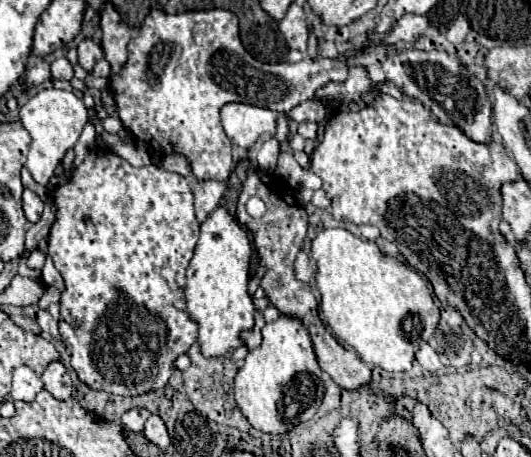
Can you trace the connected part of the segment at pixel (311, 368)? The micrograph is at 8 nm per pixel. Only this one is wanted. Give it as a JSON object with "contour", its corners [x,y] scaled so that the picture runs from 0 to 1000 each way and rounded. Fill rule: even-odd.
{"contour":[[[525,689],[522,702],[499,707],[495,716],[495,751],[476,764],[465,781],[458,803],[446,812],[443,821],[443,877],[450,886],[450,895],[458,899],[458,908],[465,912],[465,921],[495,943],[495,947],[540,947],[544,939],[552,939],[556,930],[582,921],[605,891],[608,882],[608,834],[605,834],[605,803],[597,794],[597,777],[586,751],[586,733],[582,720],[548,689]]]}

